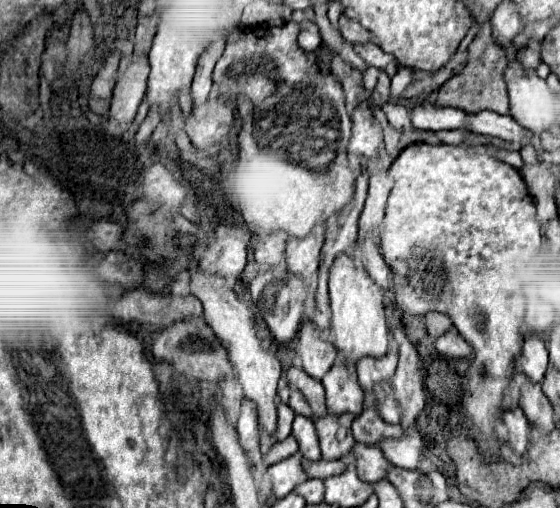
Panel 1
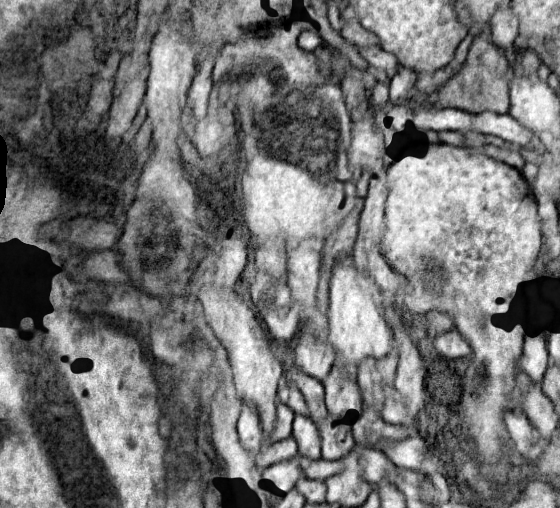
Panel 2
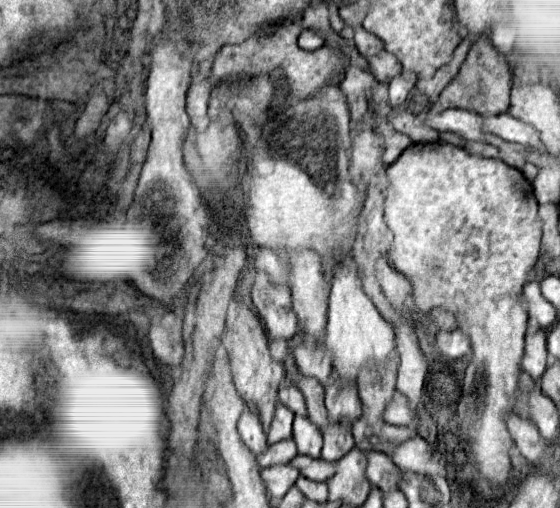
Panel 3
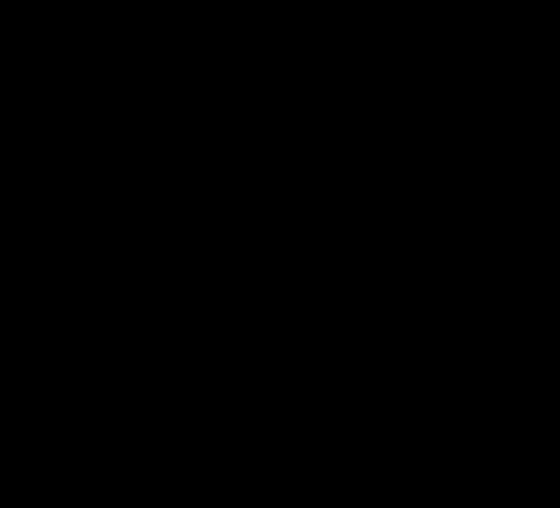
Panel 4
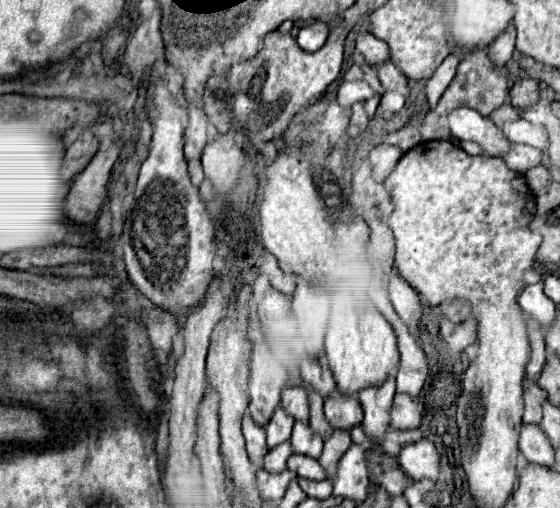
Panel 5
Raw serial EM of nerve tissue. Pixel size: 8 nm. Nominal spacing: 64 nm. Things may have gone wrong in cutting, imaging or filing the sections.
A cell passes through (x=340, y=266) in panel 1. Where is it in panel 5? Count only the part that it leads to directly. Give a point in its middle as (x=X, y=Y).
(x=362, y=347)

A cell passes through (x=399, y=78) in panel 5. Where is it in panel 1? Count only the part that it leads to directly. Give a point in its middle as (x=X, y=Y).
(x=370, y=53)

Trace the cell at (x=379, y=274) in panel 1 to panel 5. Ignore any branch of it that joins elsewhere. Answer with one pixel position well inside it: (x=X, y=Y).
(x=406, y=301)

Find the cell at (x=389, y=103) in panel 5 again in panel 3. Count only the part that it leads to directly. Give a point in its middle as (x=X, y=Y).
(x=399, y=88)

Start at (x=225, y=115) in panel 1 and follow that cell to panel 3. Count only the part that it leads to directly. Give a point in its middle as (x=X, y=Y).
(x=216, y=145)

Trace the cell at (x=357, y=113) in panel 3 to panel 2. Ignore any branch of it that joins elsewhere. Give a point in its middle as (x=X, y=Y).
(x=354, y=91)

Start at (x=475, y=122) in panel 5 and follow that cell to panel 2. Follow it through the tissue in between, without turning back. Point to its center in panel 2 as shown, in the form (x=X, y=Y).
(x=435, y=120)

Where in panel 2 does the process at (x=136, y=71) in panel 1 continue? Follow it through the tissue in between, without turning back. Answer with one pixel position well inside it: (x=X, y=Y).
(x=131, y=99)

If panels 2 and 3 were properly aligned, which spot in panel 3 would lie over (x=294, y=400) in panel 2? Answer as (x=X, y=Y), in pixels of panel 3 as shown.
(x=294, y=400)

